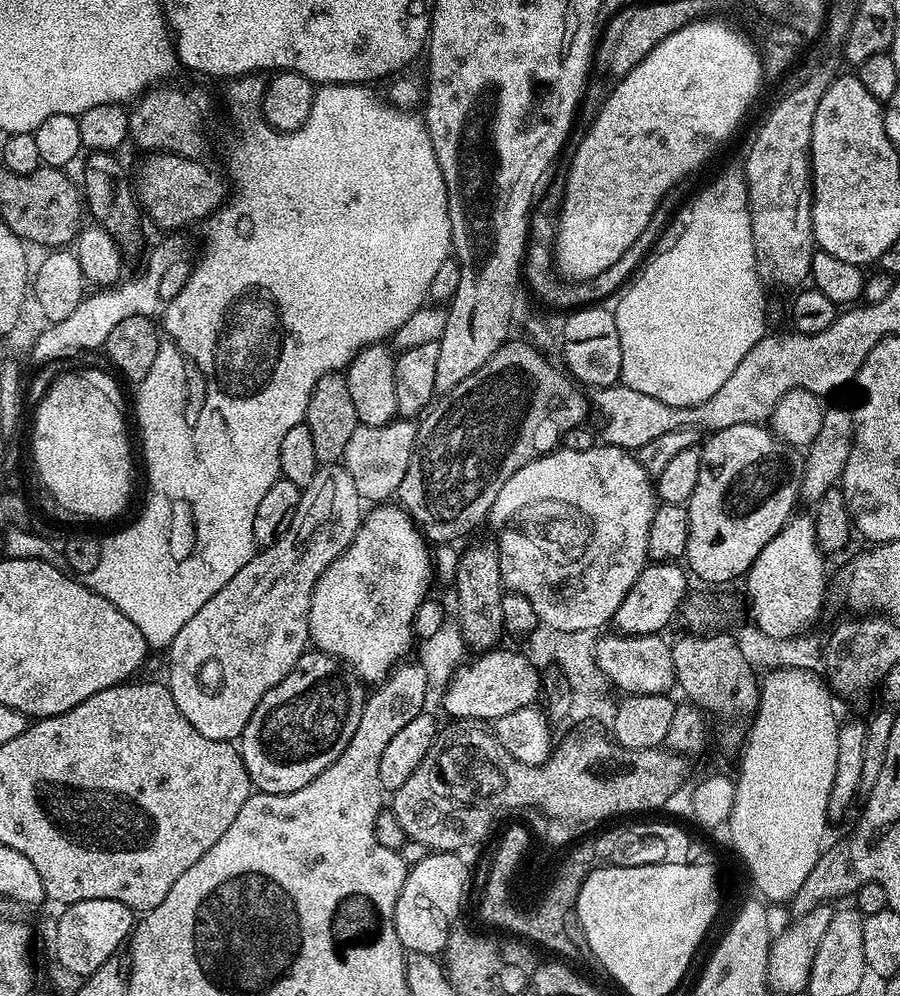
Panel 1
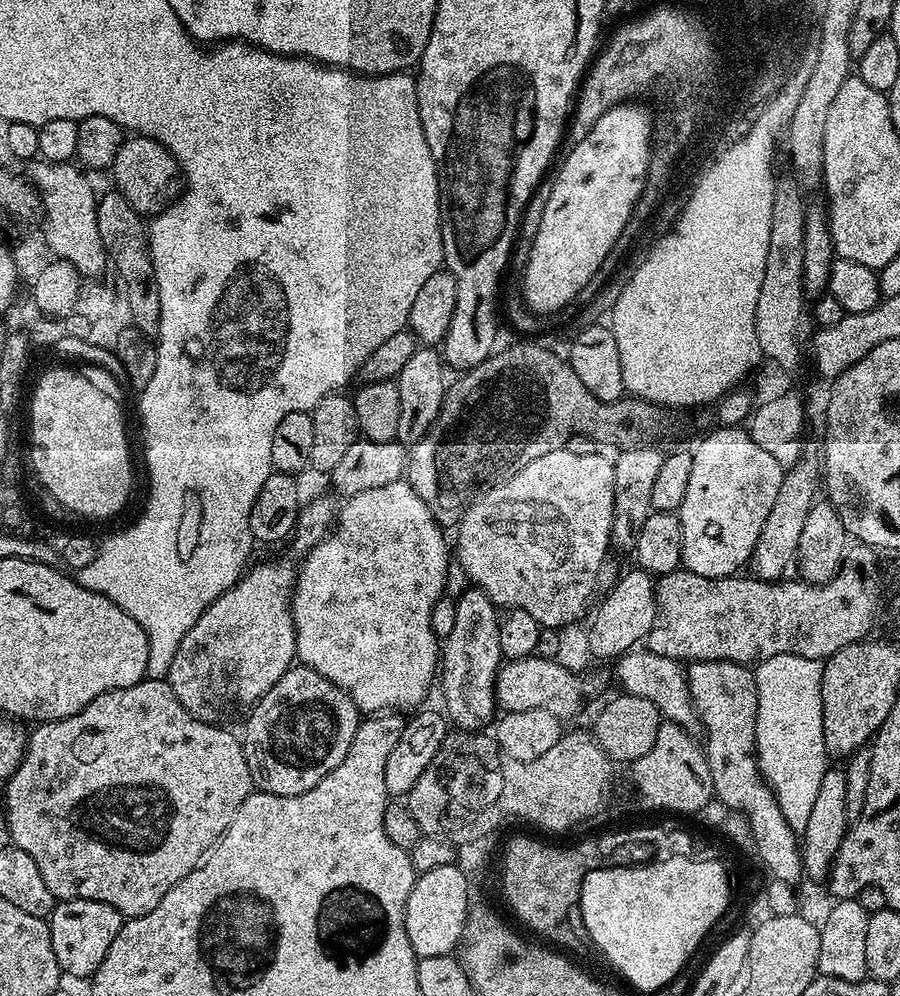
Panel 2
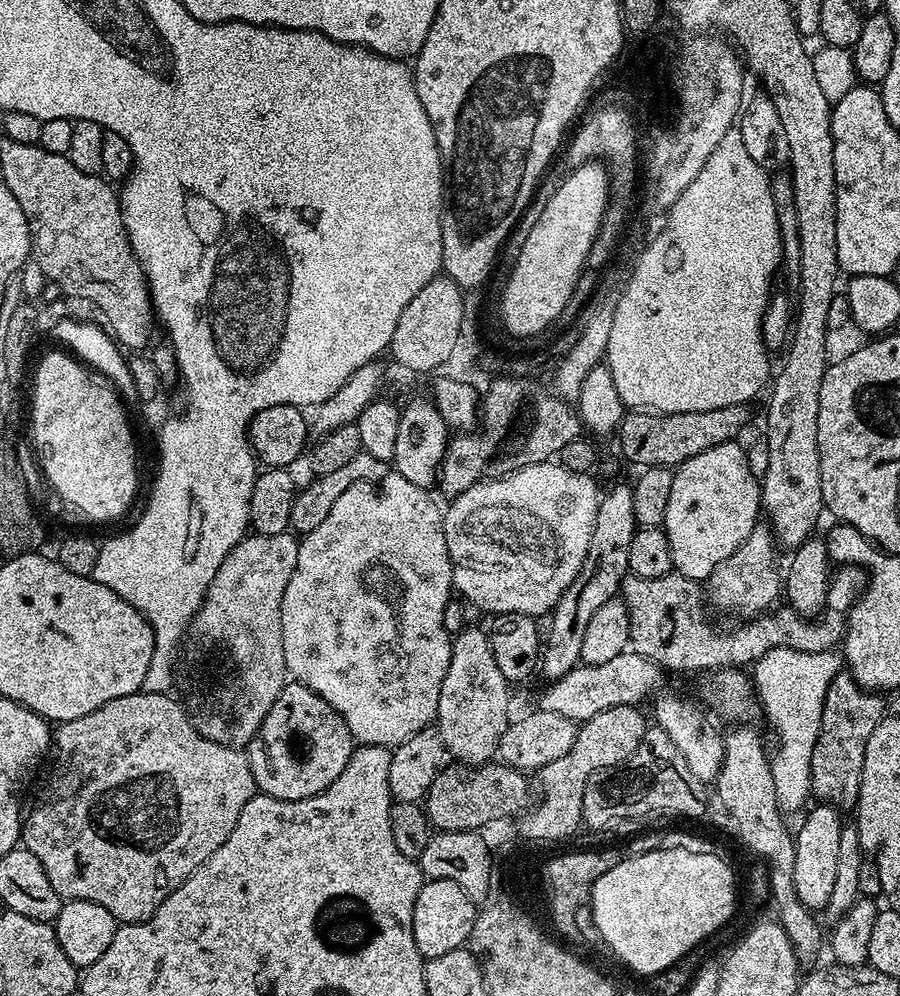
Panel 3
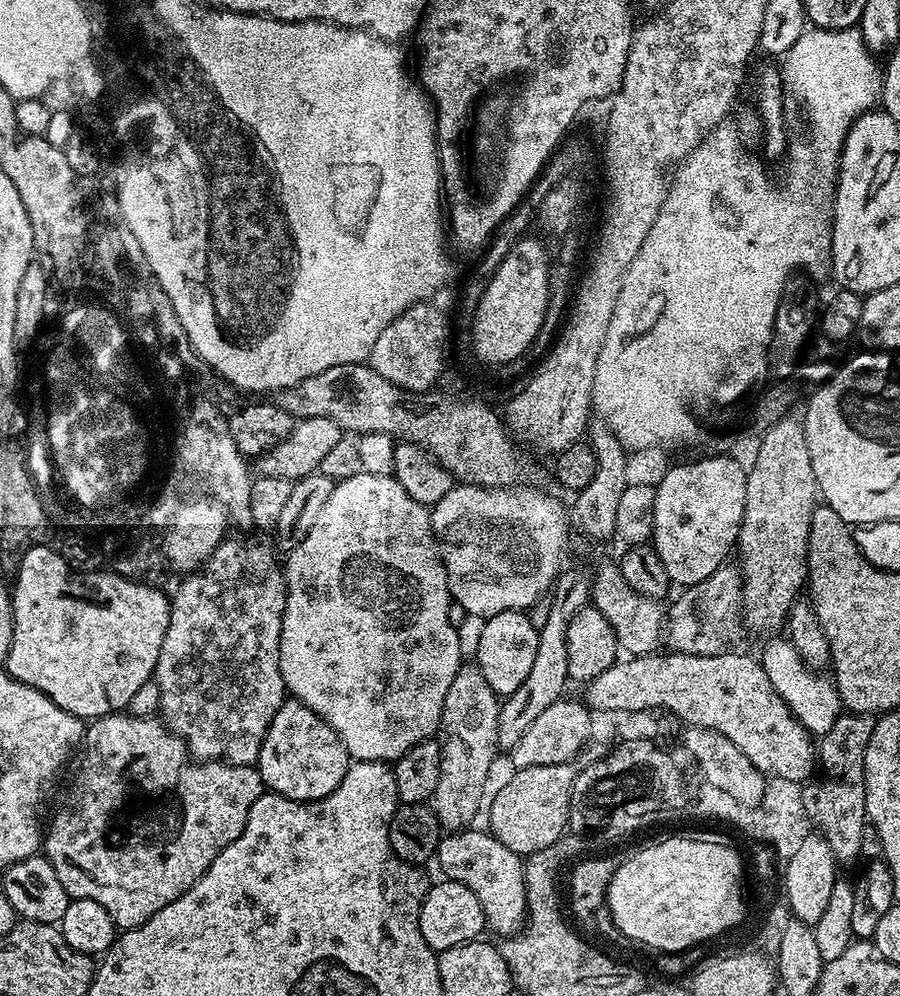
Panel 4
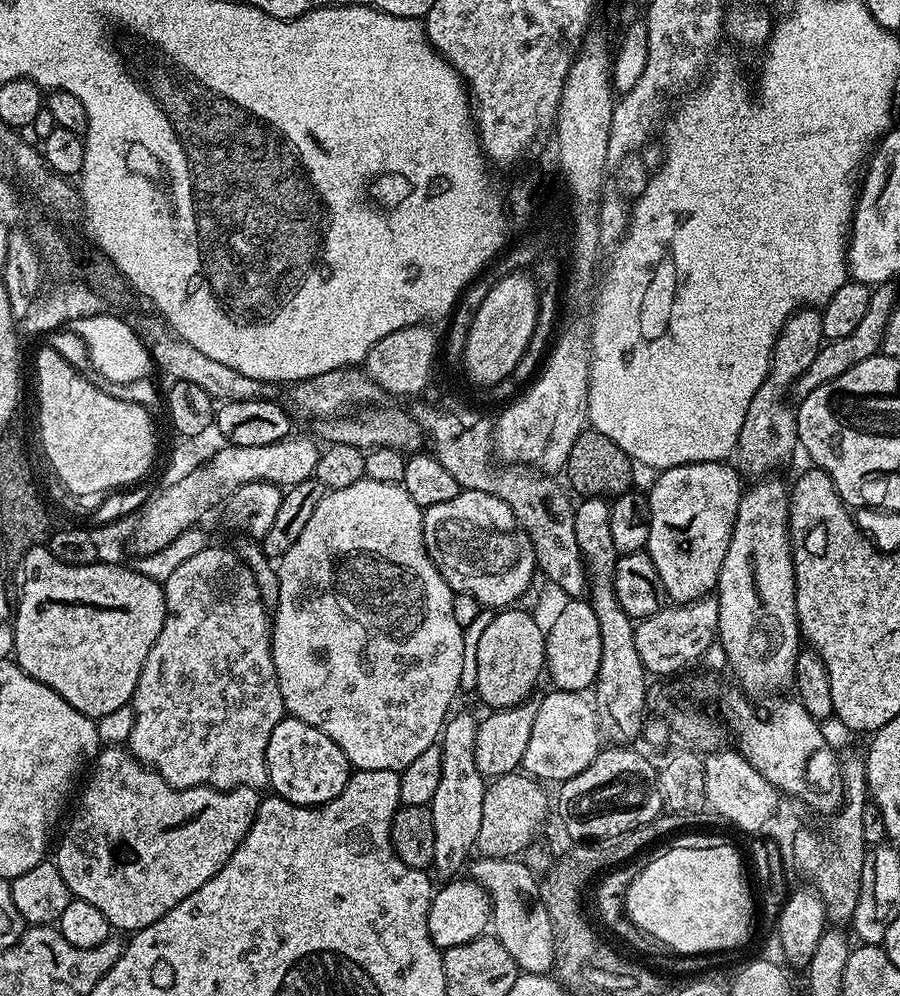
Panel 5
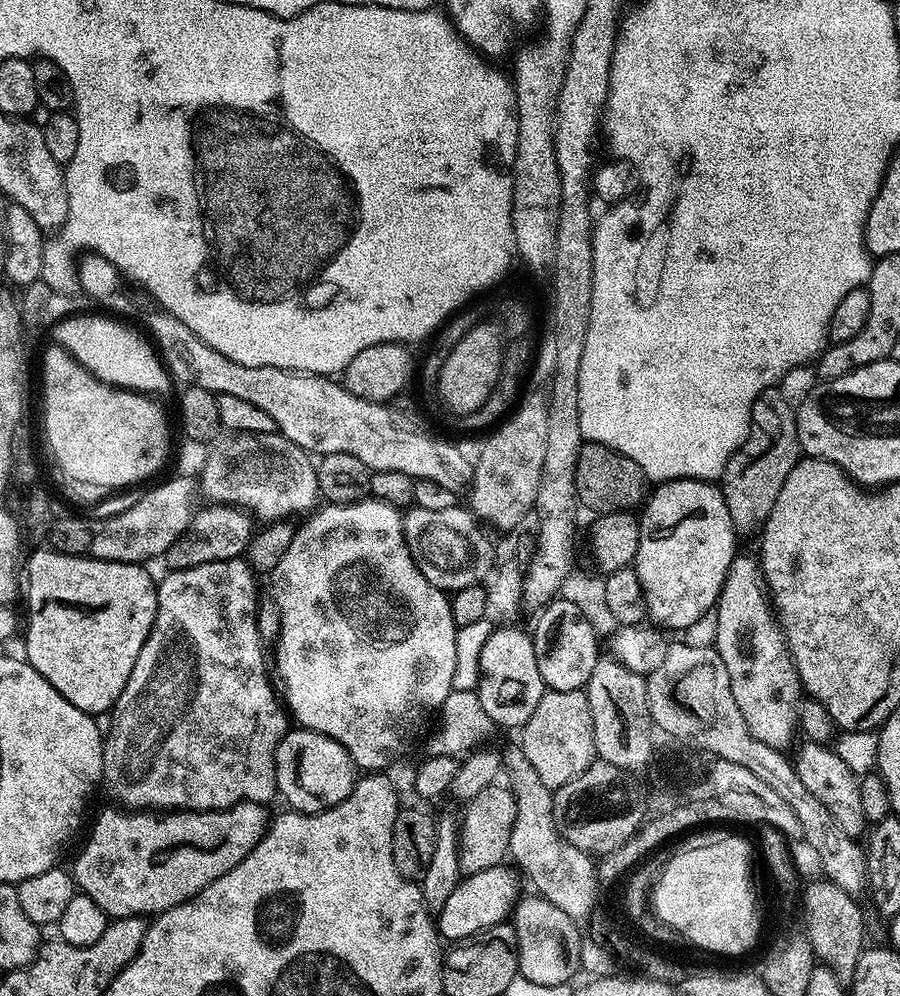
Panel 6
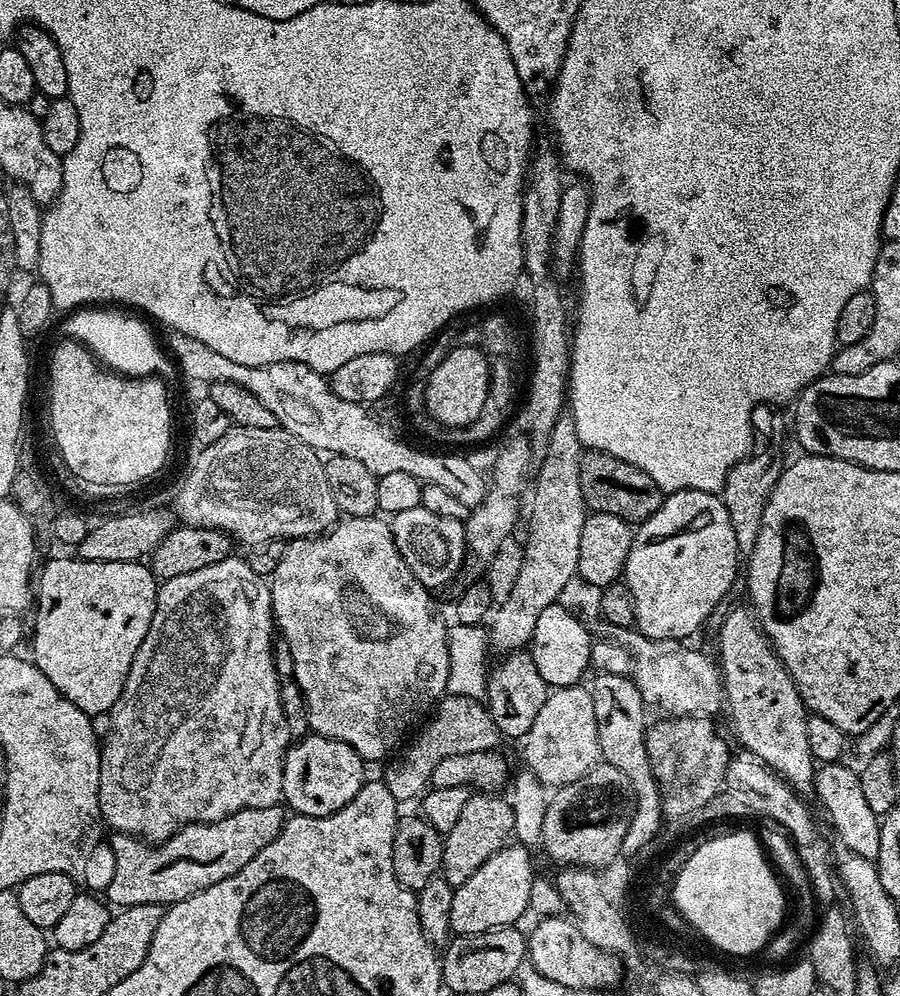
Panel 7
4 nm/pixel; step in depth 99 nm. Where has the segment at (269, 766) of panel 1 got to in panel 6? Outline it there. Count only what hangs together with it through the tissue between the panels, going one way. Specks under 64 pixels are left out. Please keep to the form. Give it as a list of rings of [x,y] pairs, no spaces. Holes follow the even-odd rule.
[[[296,726],[284,733],[276,747],[276,787],[289,809],[324,812],[347,798],[357,779],[358,772],[348,751],[326,734]]]

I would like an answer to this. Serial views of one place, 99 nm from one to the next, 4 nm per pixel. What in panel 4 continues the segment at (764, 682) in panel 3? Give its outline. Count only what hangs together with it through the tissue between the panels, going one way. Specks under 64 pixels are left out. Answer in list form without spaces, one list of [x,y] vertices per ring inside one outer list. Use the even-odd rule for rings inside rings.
[[[791,639],[776,640],[764,648],[762,663],[774,690],[782,698],[782,702],[792,712],[792,716],[810,734],[823,734],[834,726],[834,722],[842,714],[840,695],[835,683],[827,675],[817,669],[810,668],[792,645]]]

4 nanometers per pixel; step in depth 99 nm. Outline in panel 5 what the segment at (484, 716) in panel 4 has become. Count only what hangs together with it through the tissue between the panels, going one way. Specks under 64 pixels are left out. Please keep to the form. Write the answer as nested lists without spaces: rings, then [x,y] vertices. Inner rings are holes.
[[[458,712],[444,726],[442,743],[439,745],[442,750],[442,778],[438,778],[438,790],[434,790],[430,805],[434,818],[432,863],[435,871],[440,871],[444,878],[455,877],[459,873],[456,871],[464,863],[465,867],[473,855],[478,830],[482,826],[482,798],[486,787],[486,778],[474,762],[477,717],[472,717],[468,712]]]

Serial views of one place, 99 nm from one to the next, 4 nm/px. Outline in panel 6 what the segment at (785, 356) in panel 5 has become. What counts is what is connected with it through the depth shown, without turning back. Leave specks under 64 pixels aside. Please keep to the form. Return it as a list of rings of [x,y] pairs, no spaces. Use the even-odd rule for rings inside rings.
[[[779,387],[768,388],[752,404],[752,423],[748,436],[738,450],[728,459],[724,472],[718,478],[722,494],[726,498],[726,510],[730,510],[730,522],[737,533],[763,529],[774,502],[778,502],[778,490],[782,482],[802,459],[796,425],[796,408],[780,393]]]

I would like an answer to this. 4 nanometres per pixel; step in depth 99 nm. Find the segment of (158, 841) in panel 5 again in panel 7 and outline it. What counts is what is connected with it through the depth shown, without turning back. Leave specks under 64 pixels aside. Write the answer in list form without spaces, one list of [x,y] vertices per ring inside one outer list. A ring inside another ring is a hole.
[[[271,804],[238,810],[213,824],[185,824],[169,840],[161,840],[155,846],[149,846],[134,836],[113,835],[110,843],[116,865],[114,878],[110,878],[110,886],[106,890],[107,903],[121,909],[182,902],[238,874],[242,866],[250,863],[278,838],[285,819],[285,809],[280,804]]]

